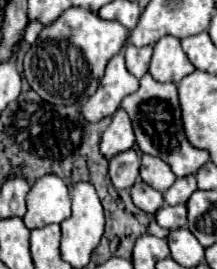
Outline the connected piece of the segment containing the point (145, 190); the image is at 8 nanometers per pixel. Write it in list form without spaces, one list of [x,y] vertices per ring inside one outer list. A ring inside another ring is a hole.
[[[138,179],[134,183],[134,187],[130,189],[132,191],[132,199],[134,199],[134,205],[146,213],[156,213],[162,205],[164,205],[164,195],[156,189],[152,189],[148,183],[144,183],[142,179]]]

